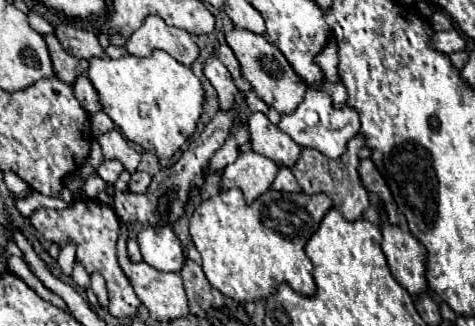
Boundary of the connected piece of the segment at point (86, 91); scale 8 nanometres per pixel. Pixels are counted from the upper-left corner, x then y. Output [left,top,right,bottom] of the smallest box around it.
[73,74,101,114]

